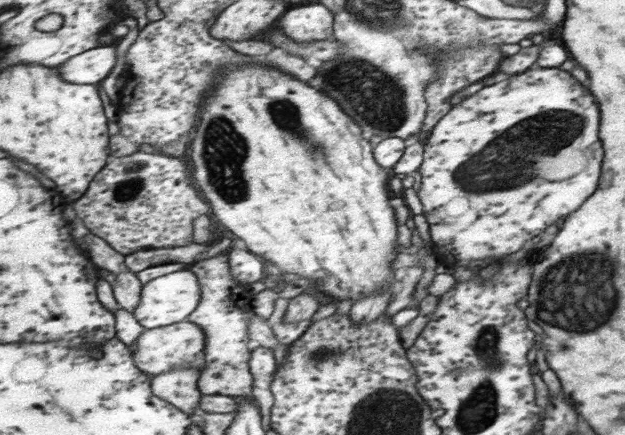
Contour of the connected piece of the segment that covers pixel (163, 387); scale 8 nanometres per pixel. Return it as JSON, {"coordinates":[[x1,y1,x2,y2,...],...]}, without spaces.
{"coordinates":[[181,366,152,376,152,388,157,397,177,406,187,415,196,417,196,410,200,408,204,395,199,389,201,374,201,368]]}

